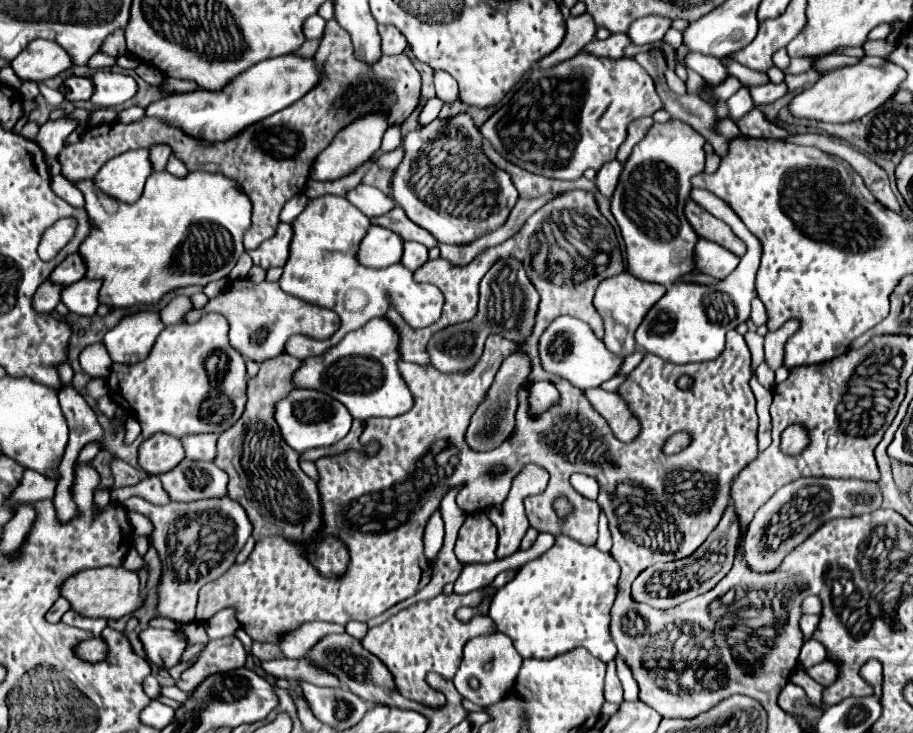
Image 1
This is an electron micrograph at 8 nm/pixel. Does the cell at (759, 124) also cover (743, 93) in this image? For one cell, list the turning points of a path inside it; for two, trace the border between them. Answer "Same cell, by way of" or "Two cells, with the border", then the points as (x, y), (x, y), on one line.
Two cells, with the border (735, 121), (739, 119), (739, 117), (742, 117), (744, 114), (748, 114), (748, 112), (750, 112), (750, 110), (752, 110), (752, 108), (755, 107)

